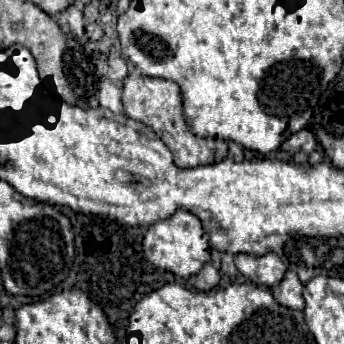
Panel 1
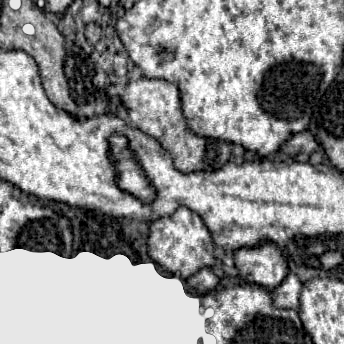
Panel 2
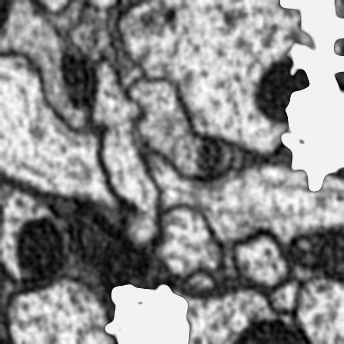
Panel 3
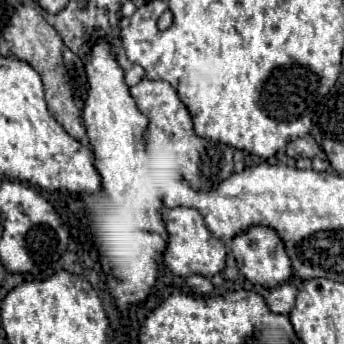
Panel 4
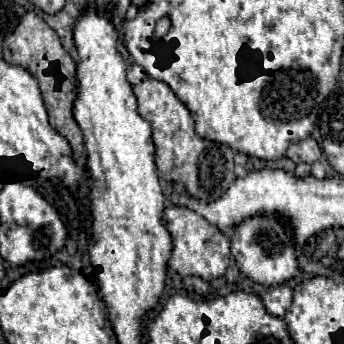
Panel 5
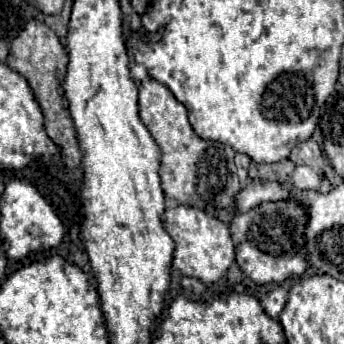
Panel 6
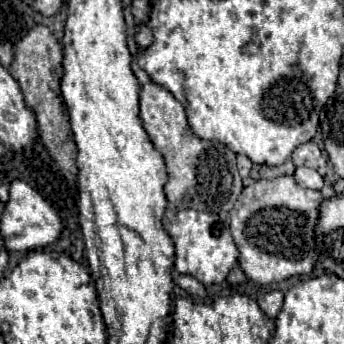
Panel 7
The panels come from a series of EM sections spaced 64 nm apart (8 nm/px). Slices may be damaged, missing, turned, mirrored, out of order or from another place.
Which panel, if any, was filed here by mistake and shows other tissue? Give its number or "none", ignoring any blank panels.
none

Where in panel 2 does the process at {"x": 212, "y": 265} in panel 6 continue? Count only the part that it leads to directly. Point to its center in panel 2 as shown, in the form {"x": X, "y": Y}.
{"x": 182, "y": 244}

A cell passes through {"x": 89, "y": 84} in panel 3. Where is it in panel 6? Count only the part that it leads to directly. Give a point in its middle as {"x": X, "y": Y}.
{"x": 36, "y": 52}

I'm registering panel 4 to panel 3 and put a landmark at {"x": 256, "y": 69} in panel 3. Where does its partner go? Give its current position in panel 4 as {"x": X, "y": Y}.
{"x": 256, "y": 69}

